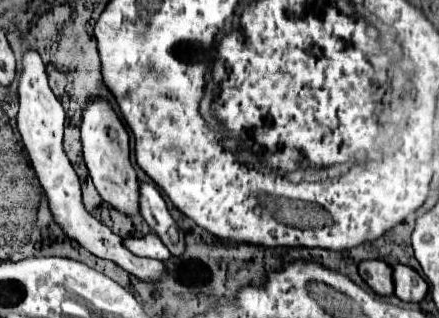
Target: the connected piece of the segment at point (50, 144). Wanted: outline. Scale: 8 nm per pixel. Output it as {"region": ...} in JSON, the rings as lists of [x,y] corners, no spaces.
{"region":[[[34,49],[24,51],[22,55],[22,71],[18,79],[18,99],[20,99],[20,111],[18,111],[18,131],[22,135],[24,147],[30,155],[32,167],[40,179],[40,185],[44,187],[50,203],[50,211],[54,215],[54,221],[64,229],[64,233],[78,241],[82,247],[86,247],[90,253],[102,259],[110,259],[128,273],[132,273],[138,279],[144,281],[158,281],[164,273],[166,267],[158,259],[148,259],[148,257],[138,257],[130,253],[124,245],[124,239],[120,235],[114,235],[106,225],[102,225],[98,219],[94,219],[82,205],[82,195],[80,195],[80,181],[76,171],[70,165],[70,159],[66,157],[62,149],[62,135],[64,135],[64,119],[66,113],[62,109],[62,103],[58,97],[52,93],[48,87],[48,75],[46,67],[40,59],[40,55]]]}

